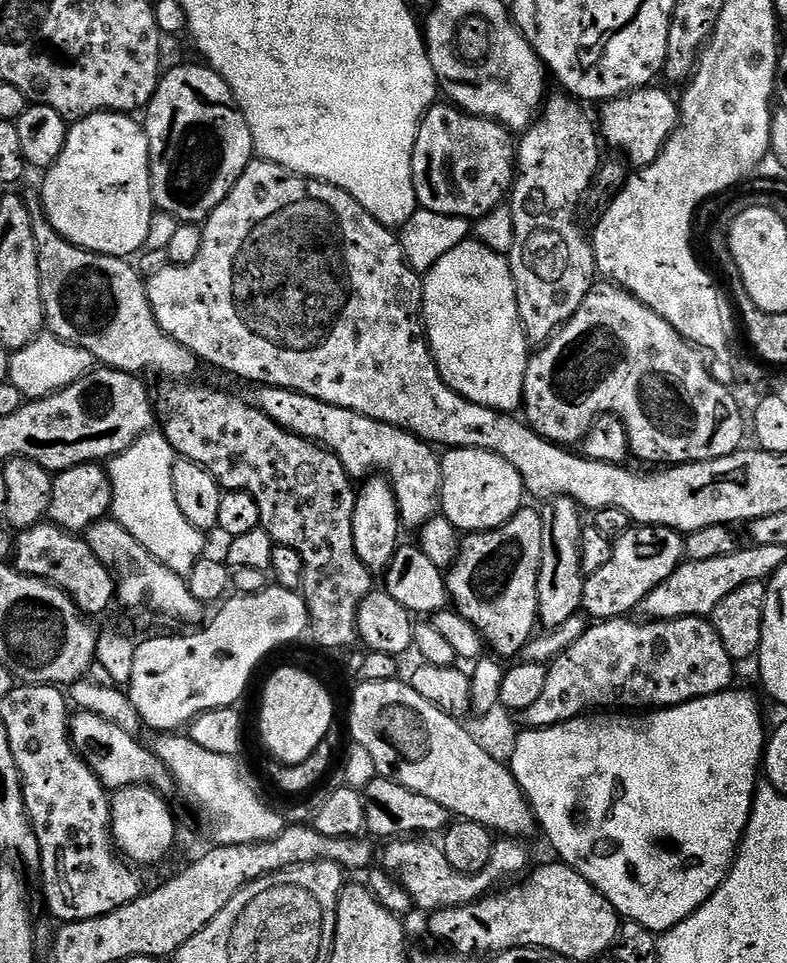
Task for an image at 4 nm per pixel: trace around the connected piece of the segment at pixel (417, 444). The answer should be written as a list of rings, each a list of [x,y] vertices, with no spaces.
[[[263,385],[252,397],[257,408],[289,432],[319,443],[339,458],[343,468],[354,480],[364,478],[372,470],[386,470],[394,476],[390,485],[396,494],[401,525],[421,529],[443,509],[441,502],[442,468],[439,453],[427,441],[404,428],[380,423],[358,411],[336,407],[332,403],[310,398],[300,392]]]

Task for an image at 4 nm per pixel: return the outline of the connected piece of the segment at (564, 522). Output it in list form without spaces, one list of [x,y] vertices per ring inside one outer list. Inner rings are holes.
[[[569,496],[559,497],[552,508],[550,516],[550,551],[547,553],[543,567],[540,568],[538,594],[540,595],[539,623],[545,629],[562,626],[571,616],[581,611],[584,602],[584,585],[586,573],[582,560],[585,525],[580,525],[582,509]]]

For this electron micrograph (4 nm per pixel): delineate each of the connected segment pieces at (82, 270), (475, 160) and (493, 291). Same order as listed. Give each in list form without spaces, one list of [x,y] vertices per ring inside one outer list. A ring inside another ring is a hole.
[[[47,222],[37,223],[36,244],[40,248],[40,279],[44,289],[44,311],[49,321],[58,320],[55,334],[59,339],[88,351],[97,363],[132,375],[144,371],[156,372],[178,382],[193,379],[200,361],[192,351],[166,335],[149,302],[145,277],[140,276],[127,259],[118,256],[98,256],[77,244],[71,244]]]
[[[456,106],[429,109],[426,117],[426,140],[428,136],[428,180],[436,201],[430,204],[431,211],[438,215],[460,216],[462,219],[479,222],[505,203],[504,195],[512,188],[516,176],[518,144],[512,141],[513,133],[503,124],[472,116]]]
[[[469,238],[460,244],[460,246],[448,252],[446,256],[442,256],[434,267],[425,273],[422,280],[421,292],[424,298],[422,315],[424,317],[425,332],[428,335],[429,348],[432,351],[432,356],[435,358],[436,368],[442,374],[443,380],[451,386],[455,394],[466,397],[468,401],[472,401],[478,405],[484,405],[496,411],[514,412],[523,405],[525,378],[528,377],[528,365],[531,361],[532,353],[530,354],[528,348],[530,338],[524,325],[524,318],[522,313],[520,314],[520,290],[518,282],[516,284],[514,280],[510,263],[511,261],[507,257],[494,252],[480,240]]]

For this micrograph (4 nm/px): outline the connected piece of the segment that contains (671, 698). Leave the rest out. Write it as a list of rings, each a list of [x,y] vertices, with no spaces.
[[[621,618],[611,621],[605,627],[608,628],[605,632],[588,630],[568,650],[572,653],[572,664],[568,664],[568,668],[564,668],[564,660],[556,657],[548,669],[547,693],[522,714],[522,720],[528,723],[525,725],[529,729],[549,728],[555,724],[575,721],[572,720],[575,716],[592,710],[592,700],[612,700],[608,692],[616,692],[616,684],[620,684],[616,676],[632,676],[632,672],[636,672],[636,676],[632,676],[632,680],[636,680],[636,684],[632,684],[632,688],[636,688],[636,692],[632,692],[632,700],[636,700],[636,710],[676,708],[680,704],[689,704],[692,700],[704,699],[700,692],[705,692],[707,696],[719,696],[716,688],[721,692],[729,691],[724,684],[732,688],[728,682],[728,663],[734,660],[734,656],[728,652],[729,645],[720,632],[712,636],[712,631],[717,629],[717,625],[711,619],[662,619],[643,623],[635,624],[632,618]]]

